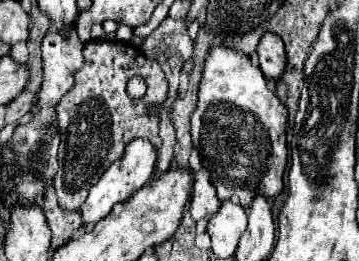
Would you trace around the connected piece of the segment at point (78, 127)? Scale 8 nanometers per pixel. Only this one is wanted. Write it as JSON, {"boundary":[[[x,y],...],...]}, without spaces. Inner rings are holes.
{"boundary":[[[89,41],[83,47],[85,67],[75,73],[75,85],[57,103],[57,127],[61,133],[59,145],[59,171],[51,185],[57,191],[59,207],[65,211],[77,211],[89,189],[109,169],[109,165],[125,155],[125,145],[133,139],[147,139],[155,149],[161,147],[157,135],[157,119],[149,117],[149,103],[163,103],[167,97],[167,79],[157,61],[145,57],[141,49],[121,41]],[[133,75],[141,75],[147,81],[147,93],[143,99],[133,101],[127,97],[125,87]]]}

